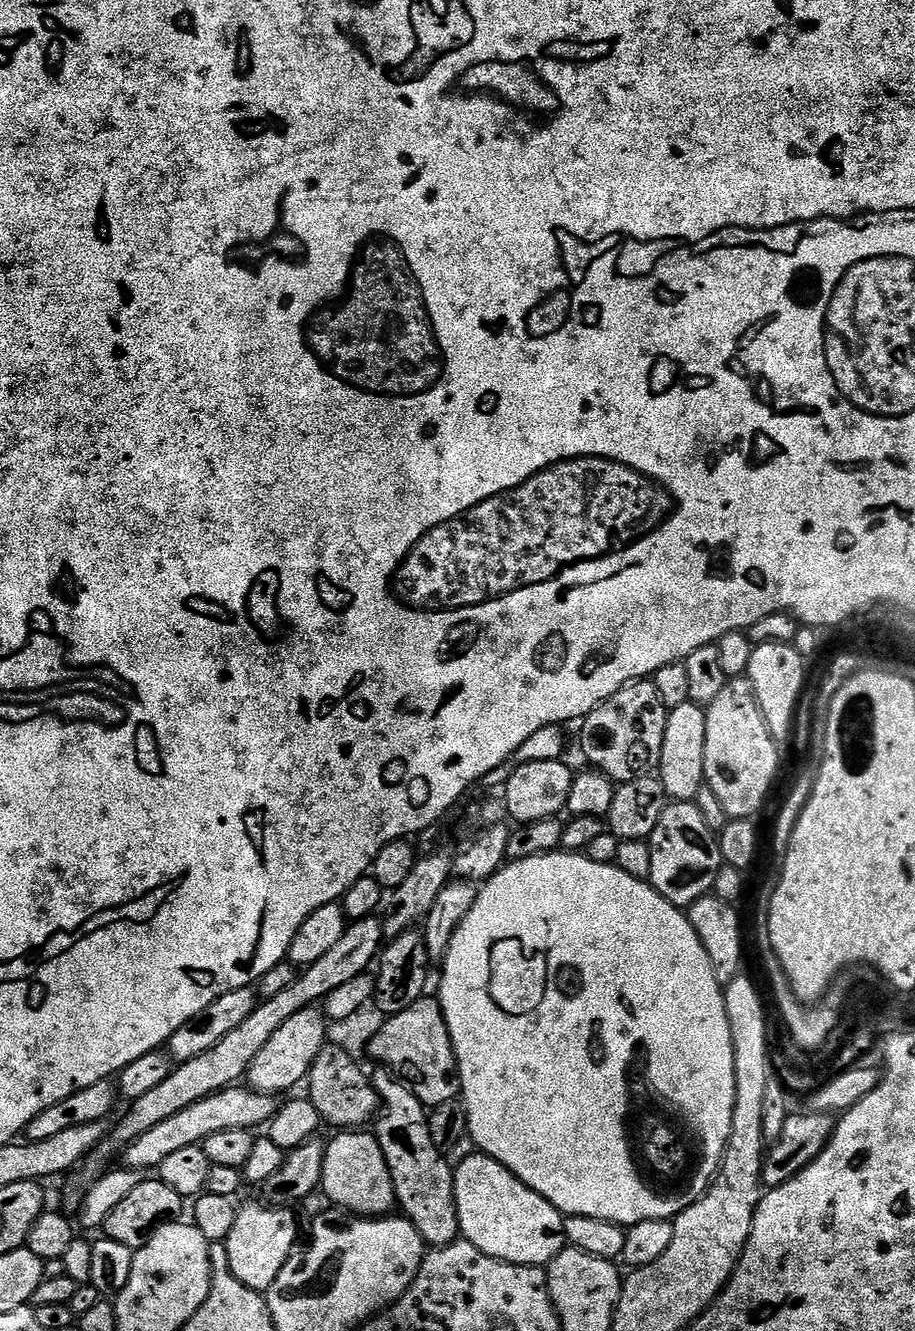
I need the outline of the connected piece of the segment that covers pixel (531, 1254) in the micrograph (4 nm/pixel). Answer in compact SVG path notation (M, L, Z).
M477 1154L466 1158L462 1166L454 1169L456 1178L456 1209L460 1223L460 1236L469 1240L482 1254L495 1260L511 1264L534 1264L547 1266L552 1259L566 1247L564 1239L564 1216L542 1194L530 1190L506 1166L502 1166L494 1158Z

